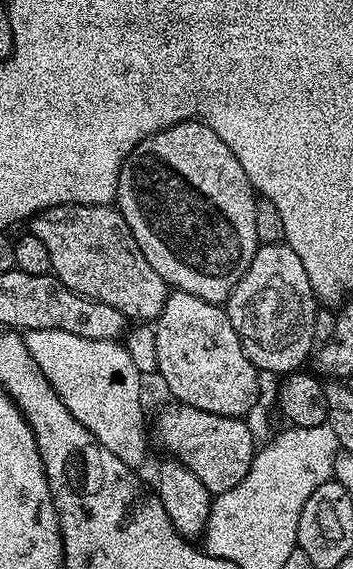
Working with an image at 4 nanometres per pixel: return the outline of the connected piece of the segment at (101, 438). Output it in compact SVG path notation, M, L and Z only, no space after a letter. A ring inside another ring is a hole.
M30 329L23 334L23 339L30 355L34 355L34 363L38 363L42 375L46 375L62 403L66 403L70 415L74 415L74 419L78 419L78 423L82 423L82 427L86 427L86 431L90 431L90 435L94 435L94 439L102 443L110 455L118 455L122 463L140 467L148 453L150 437L144 434L144 405L140 402L142 374L138 367L134 367L127 351L123 347L114 347L113 342L82 339L78 335L70 335L70 331Z

